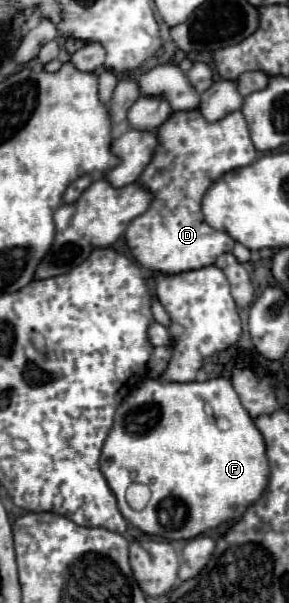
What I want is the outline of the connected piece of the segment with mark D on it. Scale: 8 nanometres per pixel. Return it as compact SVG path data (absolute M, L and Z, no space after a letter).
M193 110L173 112L169 120L157 128L157 142L153 160L139 178L153 200L147 212L129 222L125 232L127 246L133 258L153 272L179 274L211 266L217 256L231 252L235 240L205 222L201 198L225 172L247 166L257 158L245 116L237 110L215 124L193 124Z

